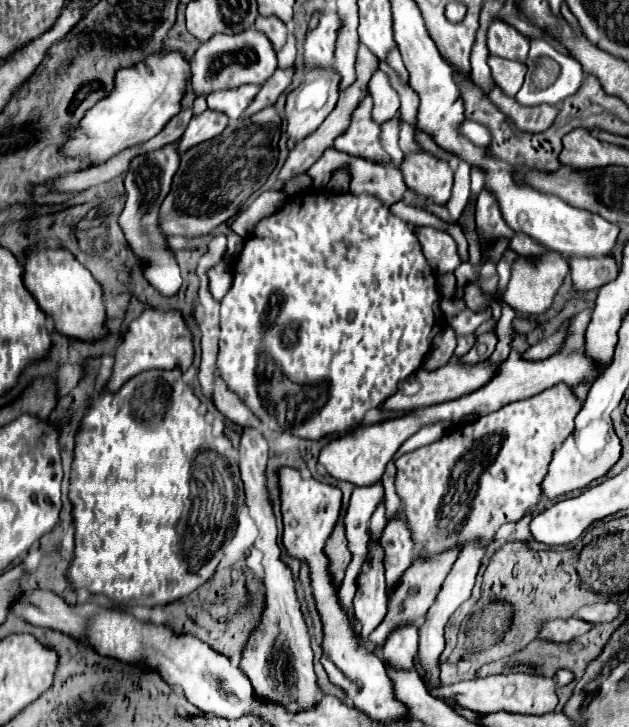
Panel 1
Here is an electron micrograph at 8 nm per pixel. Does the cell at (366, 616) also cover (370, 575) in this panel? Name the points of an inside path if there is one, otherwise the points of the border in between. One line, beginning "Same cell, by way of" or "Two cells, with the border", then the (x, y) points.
Same cell, by way of (372, 596)

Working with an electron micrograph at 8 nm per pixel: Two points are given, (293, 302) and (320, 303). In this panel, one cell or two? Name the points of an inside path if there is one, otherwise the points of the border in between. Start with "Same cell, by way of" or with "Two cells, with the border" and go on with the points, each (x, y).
Same cell, by way of (323, 312)

